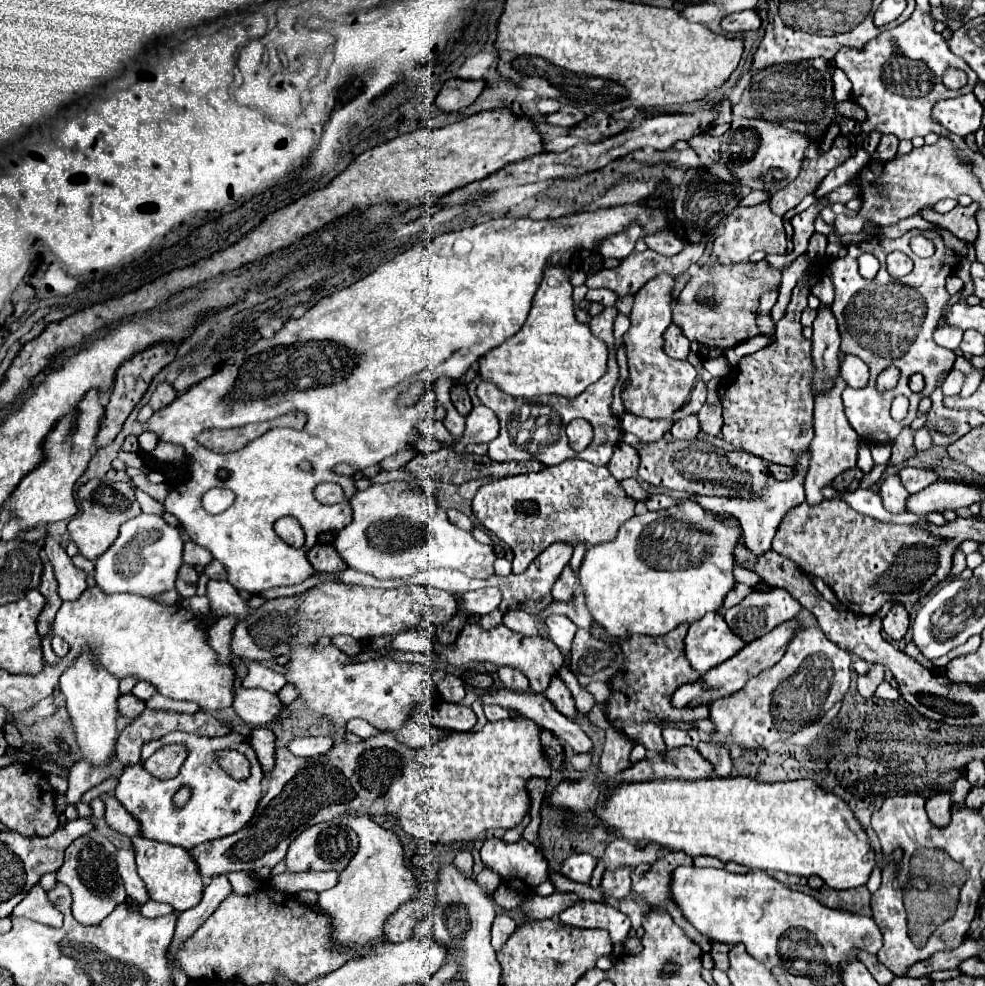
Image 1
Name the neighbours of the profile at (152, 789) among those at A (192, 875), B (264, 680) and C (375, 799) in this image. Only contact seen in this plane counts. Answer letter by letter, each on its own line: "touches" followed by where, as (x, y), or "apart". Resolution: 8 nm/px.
A: touches (164, 842)
B: apart
C: touches (241, 827)

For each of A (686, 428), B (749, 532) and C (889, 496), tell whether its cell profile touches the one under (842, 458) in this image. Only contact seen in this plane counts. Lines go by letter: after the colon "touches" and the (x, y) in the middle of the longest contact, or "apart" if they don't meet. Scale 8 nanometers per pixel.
A: apart
B: touches (805, 475)
C: apart

